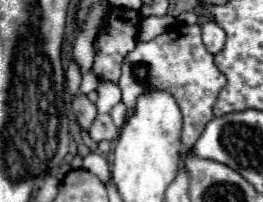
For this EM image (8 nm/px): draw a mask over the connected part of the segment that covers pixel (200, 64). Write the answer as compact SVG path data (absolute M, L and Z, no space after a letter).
M177 25L153 41L139 41L135 49L125 57L119 77L119 87L127 109L133 109L135 99L151 89L165 89L177 99L183 113L181 141L185 147L193 147L205 125L213 119L213 103L223 85L225 77L219 73L213 63L213 55L201 41L199 25Z

